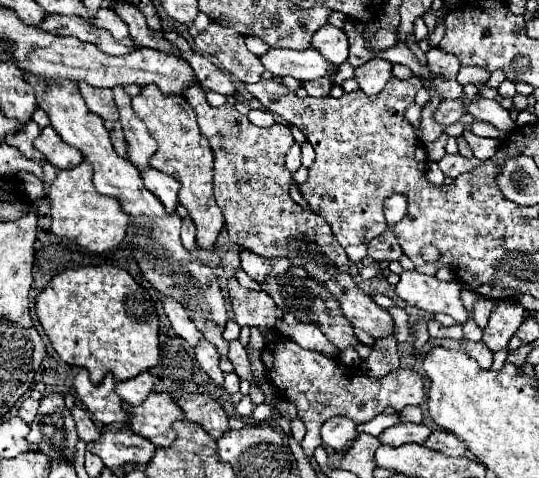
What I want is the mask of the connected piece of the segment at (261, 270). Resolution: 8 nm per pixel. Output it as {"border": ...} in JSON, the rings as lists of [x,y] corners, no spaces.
{"border":[[[241,248],[239,256],[241,256],[241,268],[253,280],[259,280],[259,282],[263,282],[267,276],[277,276],[279,272],[285,272],[291,268],[291,262],[285,258],[283,260],[269,260],[269,258],[249,252],[247,248]]]}

